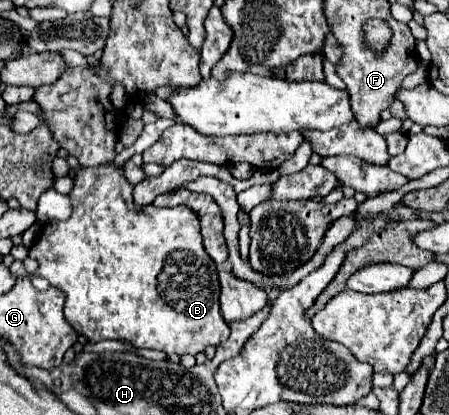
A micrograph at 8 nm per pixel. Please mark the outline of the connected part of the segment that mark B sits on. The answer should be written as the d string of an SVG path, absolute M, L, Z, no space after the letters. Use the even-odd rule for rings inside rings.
M110 164L96 166L96 168L80 168L80 172L74 178L74 190L68 196L72 198L72 204L74 204L72 216L64 222L58 222L58 220L48 222L44 226L44 232L42 232L40 240L30 248L30 256L34 260L38 260L38 264L40 264L36 274L46 278L52 286L60 288L66 294L64 316L78 334L86 336L90 344L96 344L100 340L126 340L136 348L154 348L154 350L162 350L166 354L178 354L178 356L182 356L182 354L196 356L198 352L204 352L206 346L210 346L210 344L218 346L220 342L224 342L230 336L230 328L222 320L222 314L220 314L220 304L218 304L220 284L218 284L216 266L214 266L212 258L202 248L200 222L198 222L198 216L190 208L186 208L186 206L158 208L152 206L152 204L148 204L144 208L138 208L132 200L132 186L122 176L122 170L114 168Z

